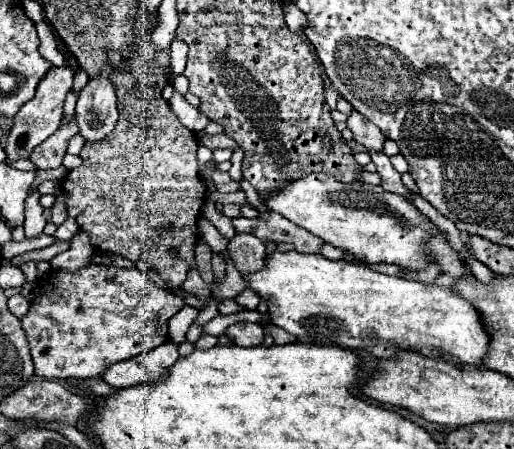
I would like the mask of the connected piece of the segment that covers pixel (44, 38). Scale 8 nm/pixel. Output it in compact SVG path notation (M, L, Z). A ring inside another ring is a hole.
M45 22L35 24L35 28L39 32L39 54L54 66L65 66L65 58L57 50L57 40L51 28Z

